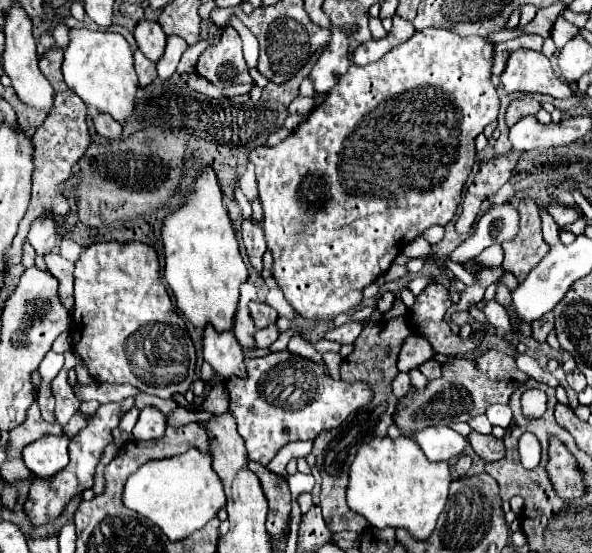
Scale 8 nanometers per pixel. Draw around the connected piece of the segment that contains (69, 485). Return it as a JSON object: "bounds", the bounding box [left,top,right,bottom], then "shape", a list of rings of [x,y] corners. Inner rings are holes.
{"bounds":[25,397,133,525],"shape":[[[133,397],[121,401],[121,403],[105,403],[97,409],[97,413],[89,419],[87,427],[81,429],[77,433],[75,439],[71,439],[69,443],[69,459],[71,463],[61,469],[59,473],[55,473],[51,479],[33,479],[33,485],[31,485],[31,491],[29,491],[29,499],[25,503],[25,509],[27,509],[27,515],[31,517],[33,525],[43,525],[43,523],[49,523],[53,521],[61,511],[63,507],[69,503],[71,497],[75,495],[81,495],[85,489],[89,489],[93,485],[93,475],[95,475],[95,467],[99,463],[99,457],[103,453],[103,449],[113,441],[111,437],[111,431],[119,425],[119,417],[117,417],[117,411],[129,411],[133,407]]]}

